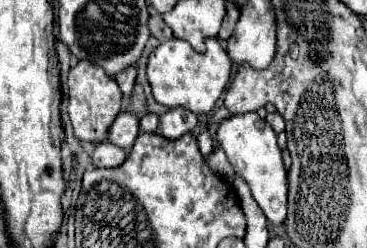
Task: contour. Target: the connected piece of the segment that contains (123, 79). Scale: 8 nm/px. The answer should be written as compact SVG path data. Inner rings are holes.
M127 67L125 71L121 71L121 73L115 77L115 81L119 83L119 87L121 87L121 93L123 93L125 97L129 97L129 95L131 95L131 91L133 91L133 85L135 85L135 77L137 77L137 71L135 71L135 67Z

